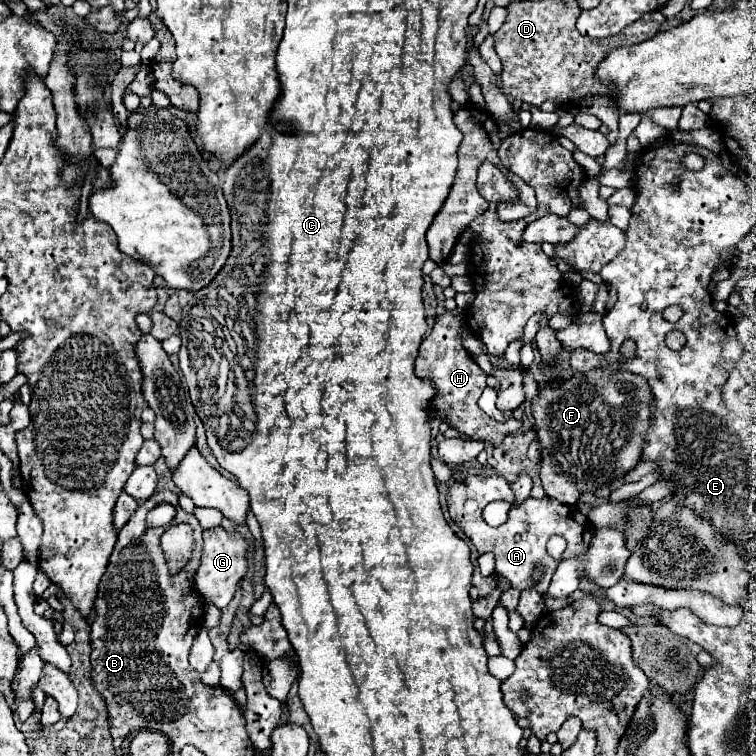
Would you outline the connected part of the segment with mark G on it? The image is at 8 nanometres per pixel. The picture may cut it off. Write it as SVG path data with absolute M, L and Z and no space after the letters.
M223 527L203 529L203 551L195 573L195 589L203 597L213 601L215 607L221 609L227 607L239 587L239 581L247 573L247 565L249 565L247 553L249 553L249 543L239 531L227 531Z

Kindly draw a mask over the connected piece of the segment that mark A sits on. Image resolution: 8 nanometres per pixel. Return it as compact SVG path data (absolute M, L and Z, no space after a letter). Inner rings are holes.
M469 475L449 487L447 503L449 503L449 515L459 525L459 529L473 541L479 555L481 553L493 553L495 555L495 571L501 573L511 587L525 591L529 587L535 587L539 593L547 591L547 585L557 569L557 561L547 555L545 543L551 535L563 535L567 539L565 559L573 559L577 555L585 555L591 541L591 521L577 511L577 507L565 507L563 503L557 503L555 499L527 499L519 507L509 509L509 517L503 525L491 527L483 521L481 511L487 503L493 499L513 503L513 491L509 483L499 475ZM541 569L541 579L535 581L533 573Z

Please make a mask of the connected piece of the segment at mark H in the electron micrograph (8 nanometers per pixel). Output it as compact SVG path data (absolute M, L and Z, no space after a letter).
M461 309L443 311L437 315L433 331L423 339L419 347L419 357L415 361L415 371L421 379L431 379L437 385L437 399L433 401L433 415L441 415L449 421L451 427L461 431L471 439L481 439L491 447L499 447L507 435L519 433L521 421L515 417L505 419L503 423L485 415L477 401L485 389L485 371L475 363L475 359L463 349L459 329L465 325L465 313Z

